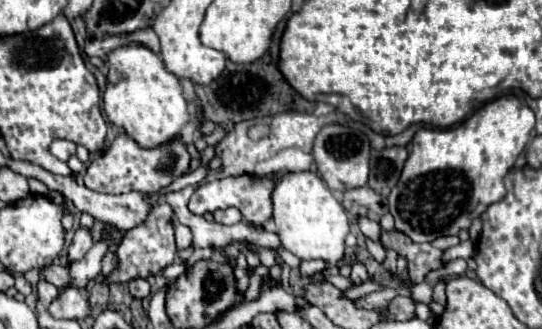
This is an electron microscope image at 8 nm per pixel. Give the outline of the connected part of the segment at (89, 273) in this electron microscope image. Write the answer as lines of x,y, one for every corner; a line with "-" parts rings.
101,239
91,247
91,251
81,261
69,263
69,279
71,279
71,283
67,287
85,289
91,279
99,277
99,273
101,273
101,257
107,251
109,251
109,243
107,243
107,239

